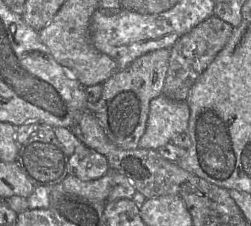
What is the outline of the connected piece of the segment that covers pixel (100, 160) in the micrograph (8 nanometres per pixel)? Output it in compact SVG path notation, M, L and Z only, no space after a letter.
M85 145L69 156L68 163L69 174L83 181L99 179L110 169L105 156Z

